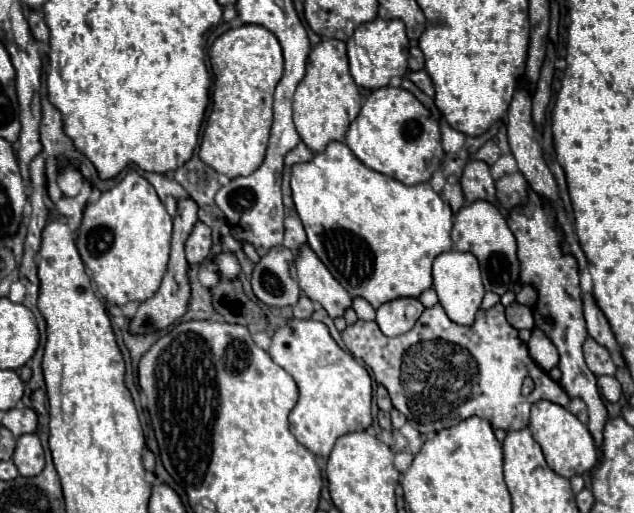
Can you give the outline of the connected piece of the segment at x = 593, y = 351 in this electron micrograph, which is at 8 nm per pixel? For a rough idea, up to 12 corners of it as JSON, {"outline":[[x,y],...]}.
{"outline":[[593,338],[583,344],[585,362],[595,376],[615,376],[605,346]]}

